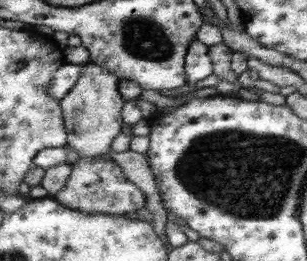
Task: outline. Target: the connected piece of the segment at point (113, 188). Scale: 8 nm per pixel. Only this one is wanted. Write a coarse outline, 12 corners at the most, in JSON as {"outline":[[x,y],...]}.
{"outline":[[81,159],[53,199],[123,216],[146,194],[115,161]]}

